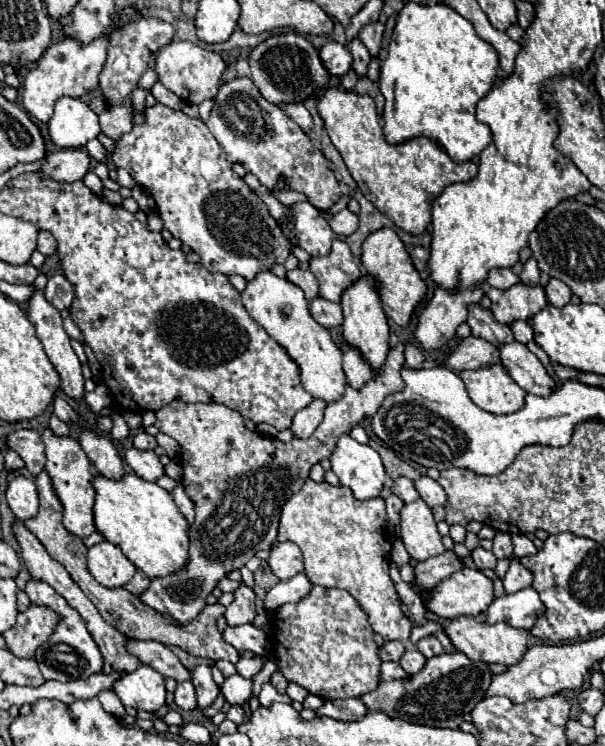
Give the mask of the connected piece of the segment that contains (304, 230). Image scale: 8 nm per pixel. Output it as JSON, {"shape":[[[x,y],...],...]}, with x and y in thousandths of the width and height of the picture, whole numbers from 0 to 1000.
{"shape":[[[496,271],[479,279],[489,303],[493,330],[512,338],[516,343],[539,343],[545,338],[545,327],[552,322],[552,311],[542,295],[509,271]]]}

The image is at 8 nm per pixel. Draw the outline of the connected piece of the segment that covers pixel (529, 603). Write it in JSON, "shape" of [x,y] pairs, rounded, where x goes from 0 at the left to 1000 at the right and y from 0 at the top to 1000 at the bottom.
{"shape":[[[866,788],[853,796],[817,802],[803,818],[803,834],[840,834],[850,842],[876,845],[893,820],[899,820],[899,810],[893,810],[893,802],[879,788]]]}

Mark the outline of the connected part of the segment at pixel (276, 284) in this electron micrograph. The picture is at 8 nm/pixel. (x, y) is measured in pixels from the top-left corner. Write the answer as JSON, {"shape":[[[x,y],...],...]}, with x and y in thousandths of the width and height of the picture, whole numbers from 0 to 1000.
{"shape":[[[430,365],[410,386],[400,391],[400,405],[410,421],[443,445],[443,450],[460,458],[473,475],[493,488],[499,517],[516,534],[529,534],[549,542],[565,534],[572,520],[572,501],[565,496],[565,469],[552,461],[545,445],[529,437],[509,413],[509,402],[496,383],[473,373],[460,373],[450,365]]]}

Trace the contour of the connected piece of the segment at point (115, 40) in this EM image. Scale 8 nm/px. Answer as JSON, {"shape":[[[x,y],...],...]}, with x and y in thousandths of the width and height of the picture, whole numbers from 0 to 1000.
{"shape":[[[235,21],[202,38],[185,38],[175,51],[179,51],[179,62],[175,62],[175,83],[172,83],[172,91],[165,97],[165,121],[169,121],[169,129],[175,134],[179,142],[192,142],[192,139],[202,139],[215,131],[218,121],[228,118],[228,107],[231,102],[245,94],[245,78],[251,70],[264,67],[268,62],[281,59],[284,56],[284,46],[288,46],[288,38],[274,29],[264,29],[258,24],[245,24],[245,21]]]}

